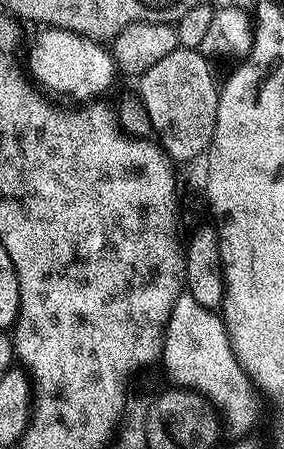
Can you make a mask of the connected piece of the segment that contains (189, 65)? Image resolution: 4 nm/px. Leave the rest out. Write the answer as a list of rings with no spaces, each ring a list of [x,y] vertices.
[[[178,46],[138,81],[137,92],[151,117],[154,135],[170,159],[179,164],[204,157],[213,141],[220,87],[209,64],[198,49]]]

